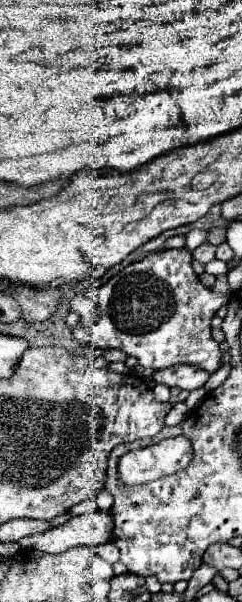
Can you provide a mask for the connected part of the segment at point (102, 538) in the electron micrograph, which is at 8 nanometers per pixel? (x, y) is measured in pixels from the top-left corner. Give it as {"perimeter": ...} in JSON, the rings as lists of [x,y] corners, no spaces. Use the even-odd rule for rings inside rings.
{"perimeter":[[[94,510],[82,516],[72,516],[66,524],[50,528],[42,534],[26,536],[20,540],[22,548],[36,548],[42,552],[64,552],[72,546],[98,548],[112,538],[112,516],[110,512]]]}

